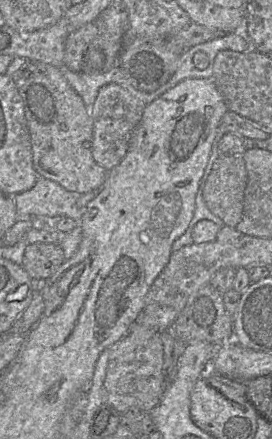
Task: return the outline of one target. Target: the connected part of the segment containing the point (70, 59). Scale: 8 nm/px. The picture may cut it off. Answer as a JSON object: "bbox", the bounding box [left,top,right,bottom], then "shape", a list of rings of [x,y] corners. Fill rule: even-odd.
{"bbox":[63,21,97,72],"shape":[[[94,21],[83,25],[68,35],[65,41],[63,65],[70,71],[81,72],[84,54],[97,32],[97,25]]]}

